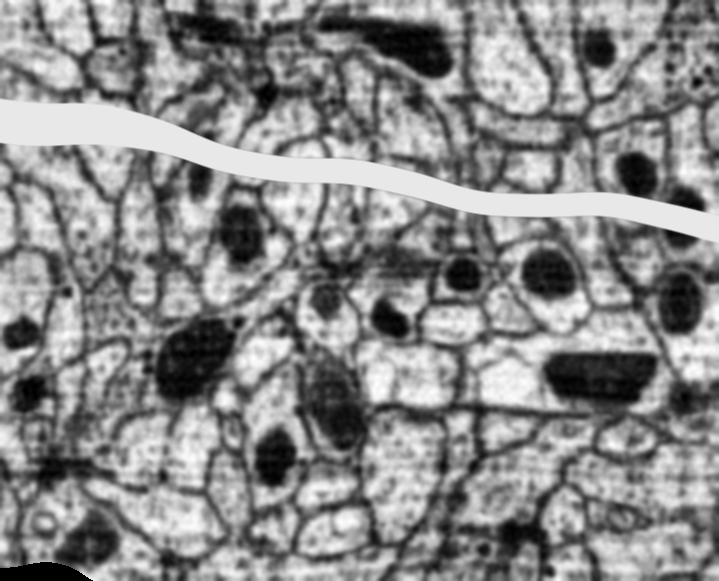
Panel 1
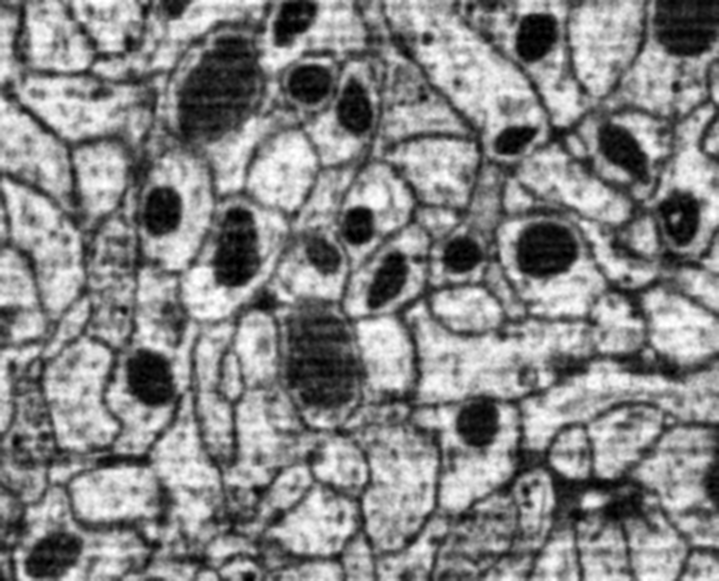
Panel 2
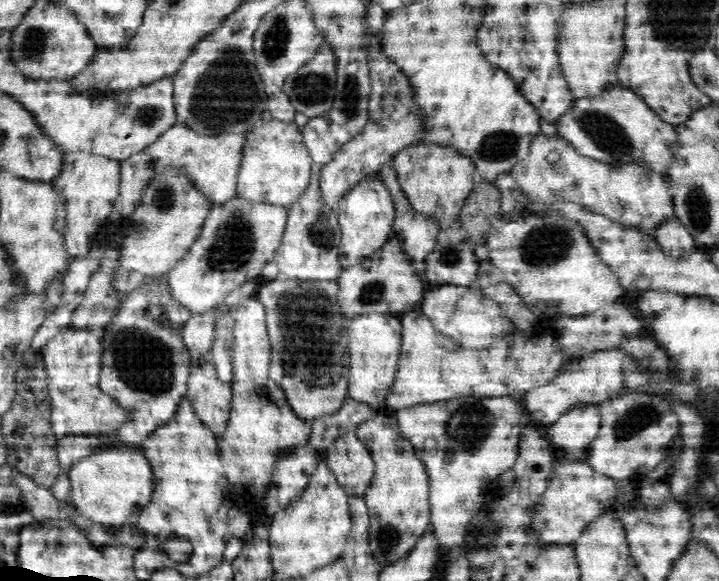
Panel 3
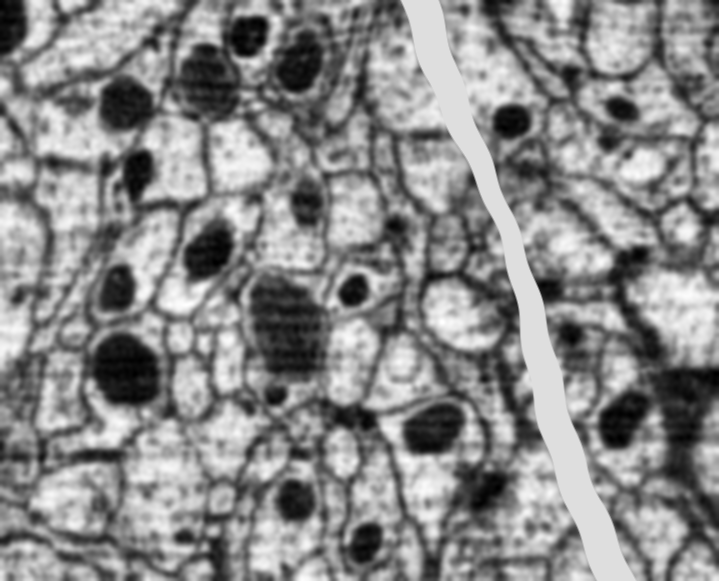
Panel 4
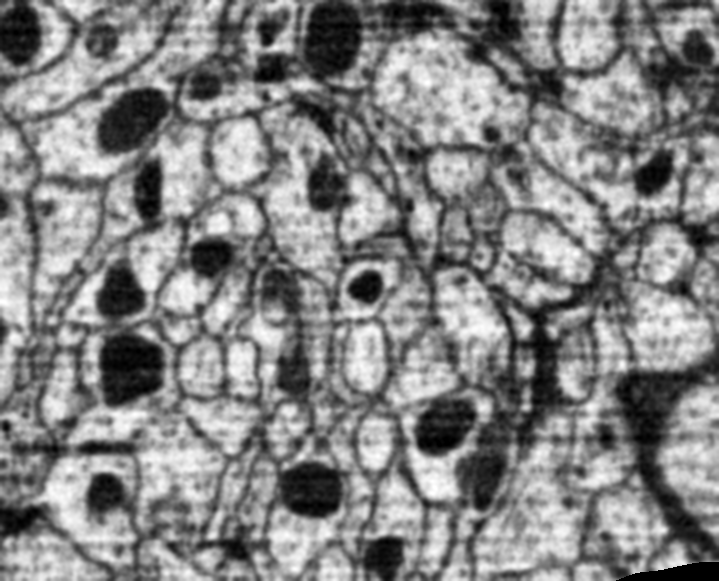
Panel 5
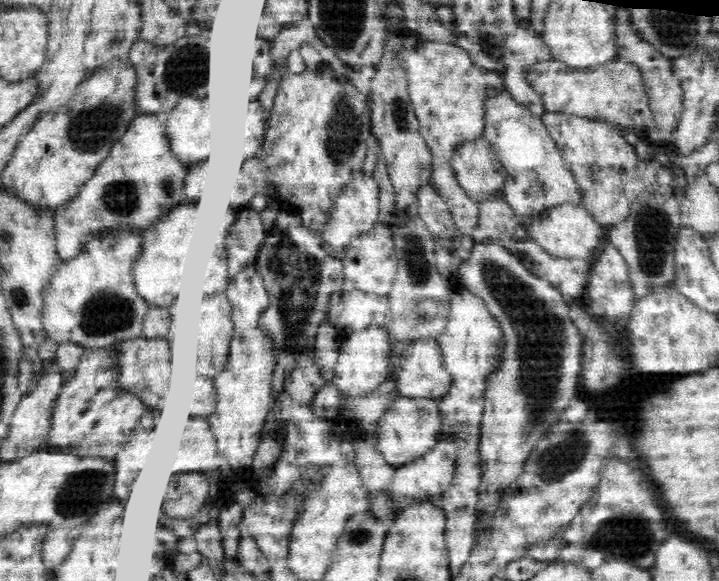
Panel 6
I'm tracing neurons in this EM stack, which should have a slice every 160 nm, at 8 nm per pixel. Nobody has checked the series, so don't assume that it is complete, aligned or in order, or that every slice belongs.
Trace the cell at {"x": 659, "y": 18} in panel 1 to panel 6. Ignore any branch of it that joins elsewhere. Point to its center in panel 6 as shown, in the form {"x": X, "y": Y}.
{"x": 578, "y": 26}

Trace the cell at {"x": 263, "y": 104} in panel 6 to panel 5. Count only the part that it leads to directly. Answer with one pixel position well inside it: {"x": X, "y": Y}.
{"x": 238, "y": 152}

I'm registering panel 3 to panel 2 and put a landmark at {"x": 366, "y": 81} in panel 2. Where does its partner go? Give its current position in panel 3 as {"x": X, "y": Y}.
{"x": 360, "y": 93}

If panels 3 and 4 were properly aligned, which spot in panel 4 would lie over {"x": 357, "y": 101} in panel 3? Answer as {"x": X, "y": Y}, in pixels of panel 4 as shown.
{"x": 339, "y": 89}

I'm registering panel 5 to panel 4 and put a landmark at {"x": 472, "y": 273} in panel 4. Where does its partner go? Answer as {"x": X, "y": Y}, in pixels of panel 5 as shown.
{"x": 485, "y": 271}

